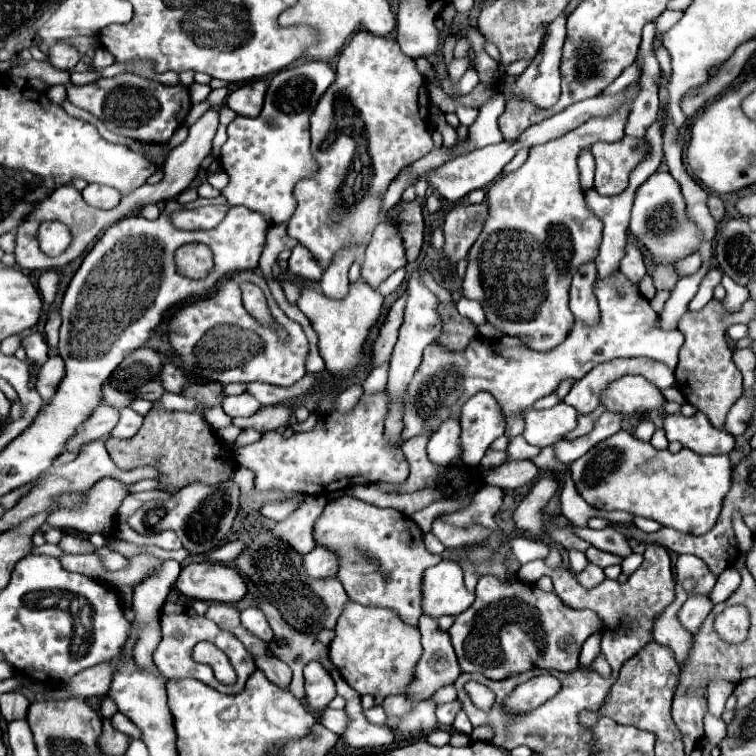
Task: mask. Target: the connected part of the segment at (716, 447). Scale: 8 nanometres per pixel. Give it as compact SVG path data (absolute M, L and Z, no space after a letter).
M702 412L690 418L682 414L666 416L664 432L670 442L680 442L696 454L728 454L734 448L734 436L714 428Z

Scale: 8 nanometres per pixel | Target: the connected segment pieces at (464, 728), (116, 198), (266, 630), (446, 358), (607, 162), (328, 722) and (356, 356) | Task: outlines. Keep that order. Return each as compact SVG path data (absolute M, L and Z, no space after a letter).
M460 710L457 713L454 720L454 728L456 728L458 732L464 732L464 734L470 734L470 732L472 732L472 724L470 724L470 720L468 720L468 716L466 716L464 710Z
M88 184L82 190L82 196L84 196L84 200L90 206L96 206L96 208L102 208L102 210L116 208L120 204L120 198L122 198L118 190L108 188L108 186L102 186L102 184Z
M256 606L242 610L242 612L240 612L240 622L242 622L242 626L244 626L250 634L254 634L256 638L260 638L260 640L266 642L266 644L274 638L274 632L272 632L272 628L270 628L268 622L266 622L264 612L262 612L260 608L256 608Z
M620 270L608 278L596 278L594 294L602 312L600 324L584 326L576 322L570 336L560 346L544 354L530 348L508 348L498 340L488 338L472 340L472 346L460 354L448 354L448 350L440 350L436 344L430 344L424 350L424 360L406 392L406 440L420 434L434 434L440 422L450 416L460 416L464 402L480 390L496 396L502 406L502 414L508 416L526 410L538 398L556 392L560 382L580 380L594 366L614 358L646 356L672 368L678 364L678 350L684 344L682 332L664 332L656 328L654 322L658 314Z
M624 136L614 144L598 142L592 146L592 154L596 160L596 192L616 196L626 190L630 172L646 156L646 140Z
M326 708L322 714L320 714L320 720L322 724L332 730L334 734L342 736L346 732L346 726L348 726L348 716L344 710L332 710L332 708Z
M358 280L350 284L350 290L346 294L346 298L342 300L334 300L324 296L320 290L306 286L300 292L298 298L298 308L310 318L314 330L318 332L318 346L320 346L320 354L326 362L326 368L334 374L334 376L346 376L350 372L354 372L354 368L358 368L362 364L362 346L364 340L370 332L370 328L374 326L374 322L380 316L380 308L382 308L382 300L384 296L374 290L372 286L368 286L366 282Z

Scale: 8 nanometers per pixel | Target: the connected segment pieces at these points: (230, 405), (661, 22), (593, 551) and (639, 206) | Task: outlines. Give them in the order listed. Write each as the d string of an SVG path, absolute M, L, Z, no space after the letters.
M248 392L240 394L240 396L226 396L224 404L222 404L224 412L228 416L232 416L232 418L236 418L236 416L252 416L252 414L256 414L260 410L260 406L262 404Z
M664 10L656 20L656 36L662 36L664 32L668 32L682 18L682 14L684 14L682 10Z
M590 546L586 550L586 556L588 556L588 560L592 562L592 564L596 564L596 566L600 566L600 568L605 569L606 566L610 566L610 564L622 564L622 558L620 556L616 556L616 554L610 554L610 552L604 552L604 550L598 550L598 548L594 548L594 546Z
M666 170L654 172L640 188L632 206L632 218L630 218L630 232L638 238L640 244L644 244L652 256L664 264L676 262L680 258L686 258L700 248L700 230L696 230L694 222L688 222L684 198L680 194L680 184L674 182L674 178Z

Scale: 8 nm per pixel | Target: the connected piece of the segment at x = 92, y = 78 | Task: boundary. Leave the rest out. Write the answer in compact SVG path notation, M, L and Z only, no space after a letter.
M88 70L88 72L72 72L72 82L74 84L90 84L90 82L96 82L98 78L102 78L98 72L94 70Z

